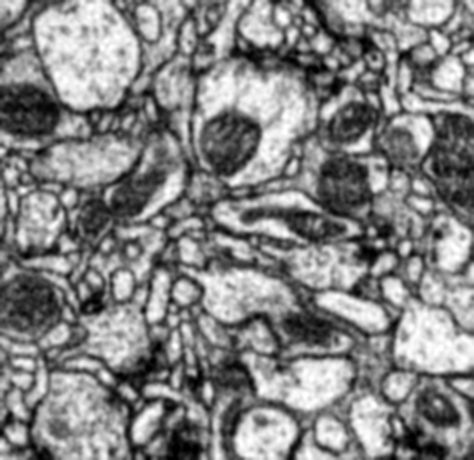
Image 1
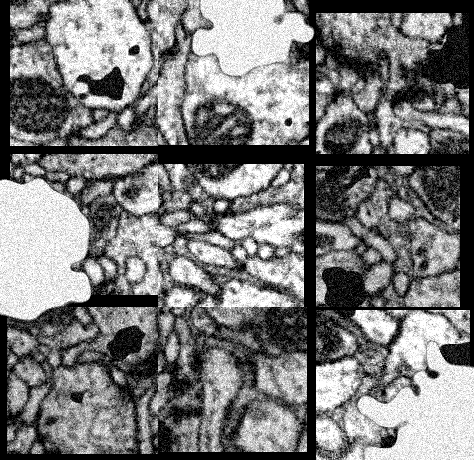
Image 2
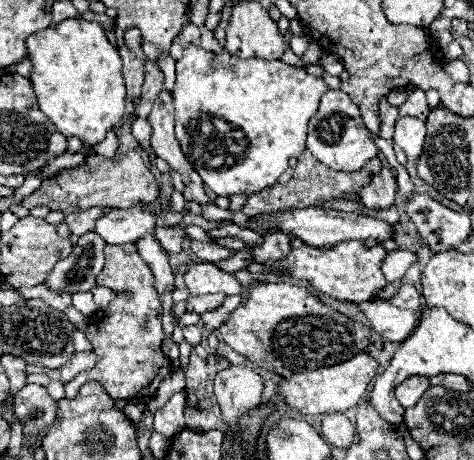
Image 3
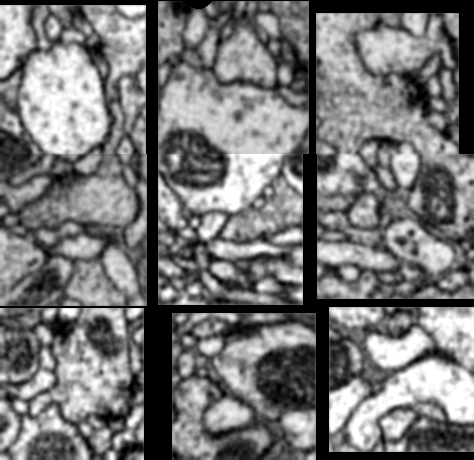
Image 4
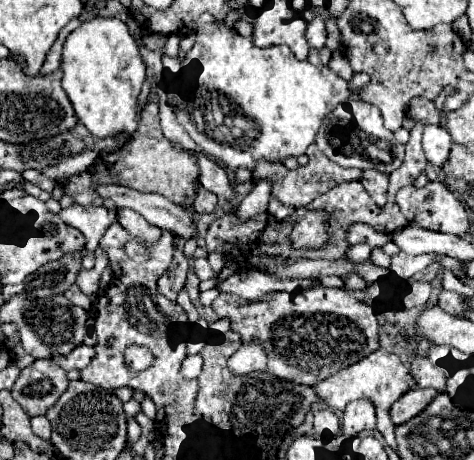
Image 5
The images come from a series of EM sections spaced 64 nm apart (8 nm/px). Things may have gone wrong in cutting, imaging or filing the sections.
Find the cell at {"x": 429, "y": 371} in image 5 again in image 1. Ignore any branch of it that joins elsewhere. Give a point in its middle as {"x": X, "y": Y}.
{"x": 472, "y": 388}

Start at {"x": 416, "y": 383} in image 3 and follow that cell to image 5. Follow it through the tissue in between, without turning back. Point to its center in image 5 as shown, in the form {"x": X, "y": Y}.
{"x": 411, "y": 404}

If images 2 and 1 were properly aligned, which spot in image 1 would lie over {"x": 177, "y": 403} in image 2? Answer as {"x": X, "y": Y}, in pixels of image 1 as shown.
{"x": 186, "y": 411}

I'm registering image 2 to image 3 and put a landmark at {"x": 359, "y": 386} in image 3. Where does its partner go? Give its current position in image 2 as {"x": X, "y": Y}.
{"x": 350, "y": 388}

